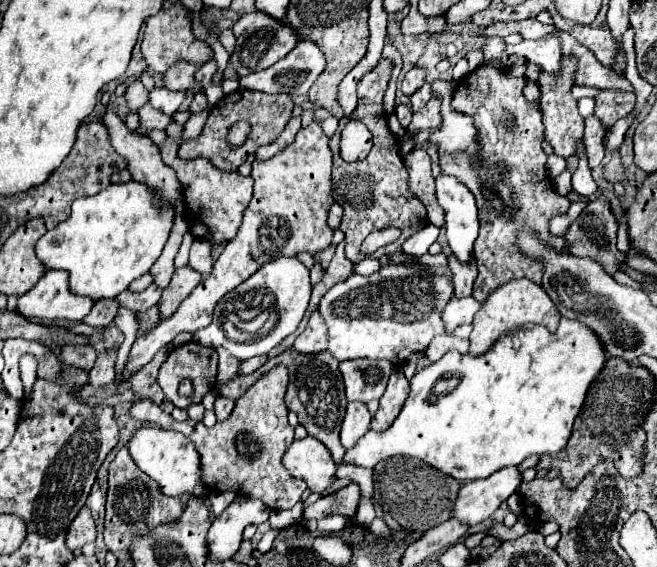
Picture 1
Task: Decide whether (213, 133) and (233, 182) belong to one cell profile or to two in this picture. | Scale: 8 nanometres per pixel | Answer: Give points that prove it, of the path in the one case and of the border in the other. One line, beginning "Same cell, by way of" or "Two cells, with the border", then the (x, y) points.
Two cells, with the border (181, 158), (186, 160), (205, 158), (208, 159), (211, 163), (213, 163), (215, 167), (218, 167), (221, 171), (237, 171)

